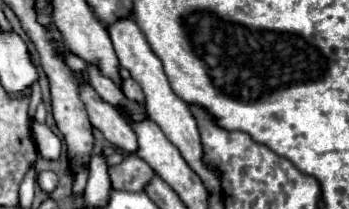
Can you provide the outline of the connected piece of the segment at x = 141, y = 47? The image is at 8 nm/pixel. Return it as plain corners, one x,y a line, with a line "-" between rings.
128,17
128,19
122,19
114,25
108,27
108,33
110,33
110,39
114,43
114,51
120,59
120,65
124,69
130,71
132,79
142,87
144,91
144,97
146,97
146,113
148,117
162,129
162,133
180,149
182,157
186,159
186,163
200,175
202,183
206,185
206,189
210,193
220,193
220,177
218,173
214,173
212,169
208,169
204,163
202,163
202,145
200,145
200,135
198,135
198,127
196,127
196,119
192,117
190,109
188,109
188,103
182,101
172,89
170,89
170,83
166,79
166,73
162,69
162,61
152,53
150,45
146,43
142,31
138,29
138,25

